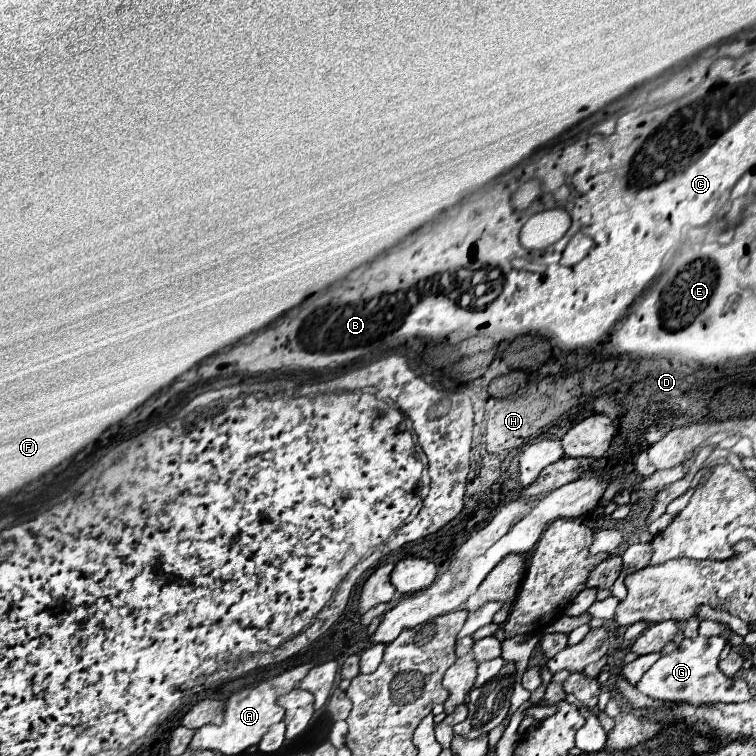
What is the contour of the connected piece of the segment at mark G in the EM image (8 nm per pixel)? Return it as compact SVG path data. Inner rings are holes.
M696 636L696 638L684 638L682 644L662 656L636 684L636 688L652 696L656 700L670 700L670 702L692 702L692 704L712 704L712 702L748 702L752 700L750 688L744 680L728 678L720 668L720 652L726 646L726 640L722 636Z

